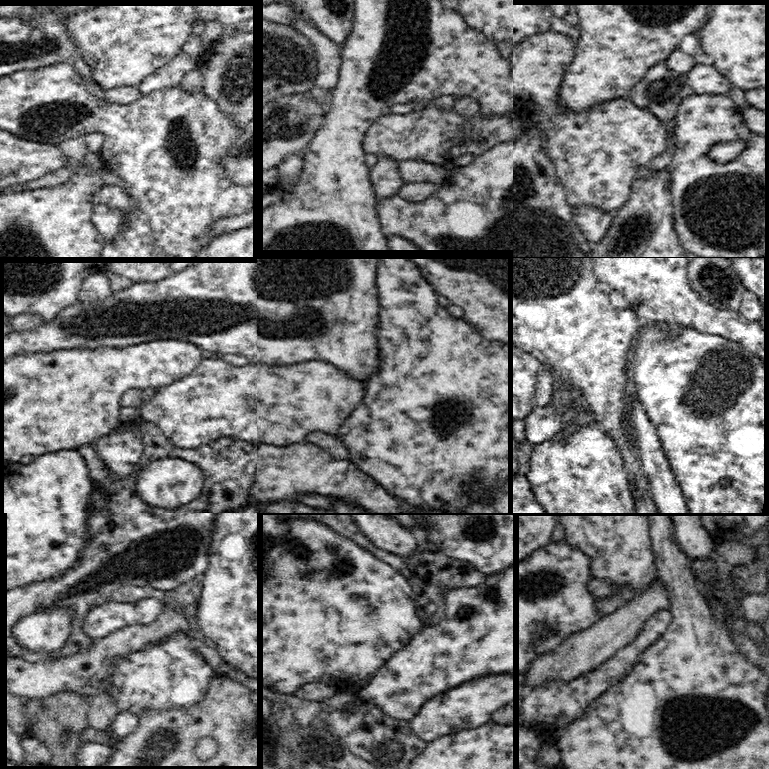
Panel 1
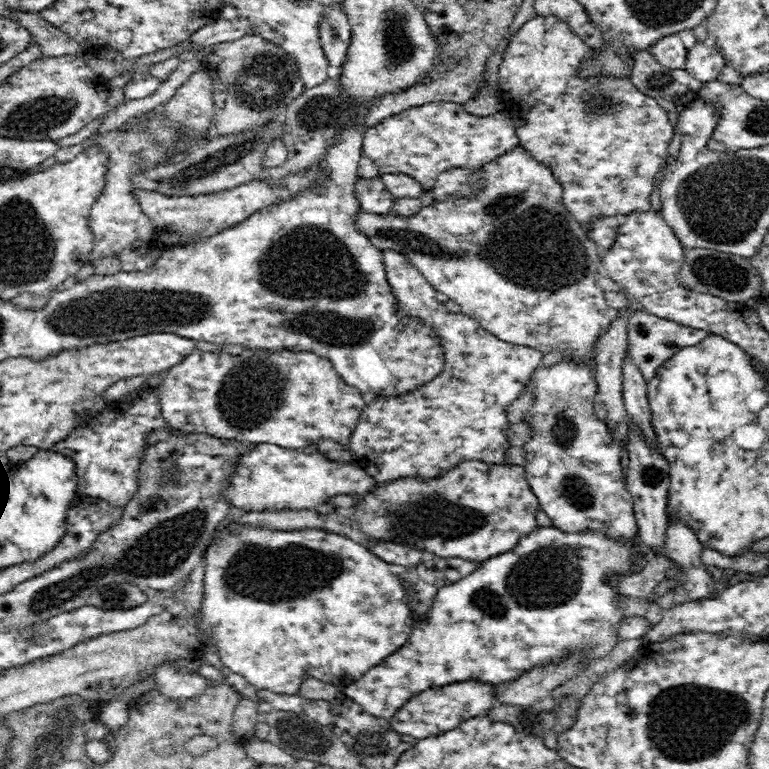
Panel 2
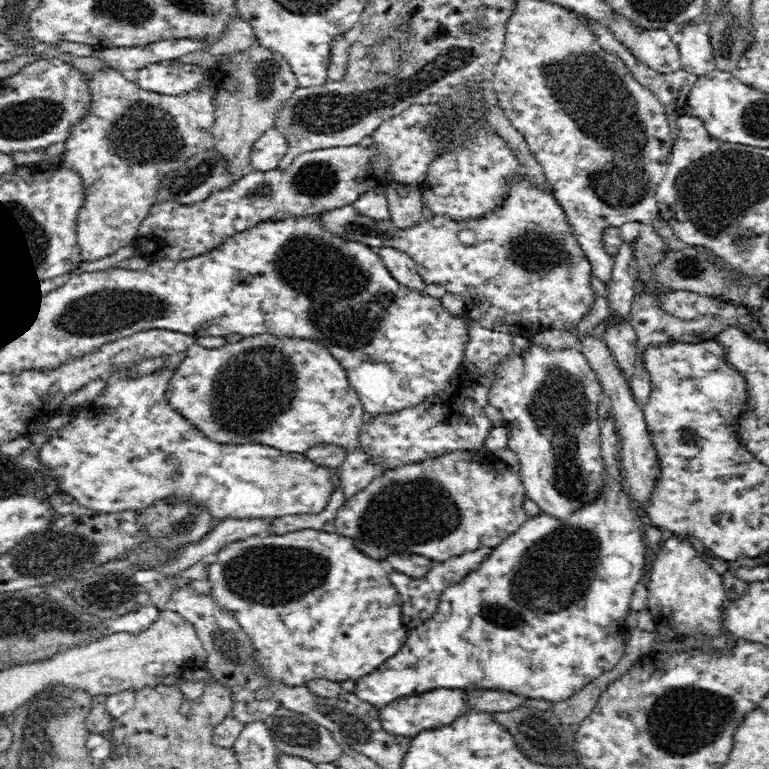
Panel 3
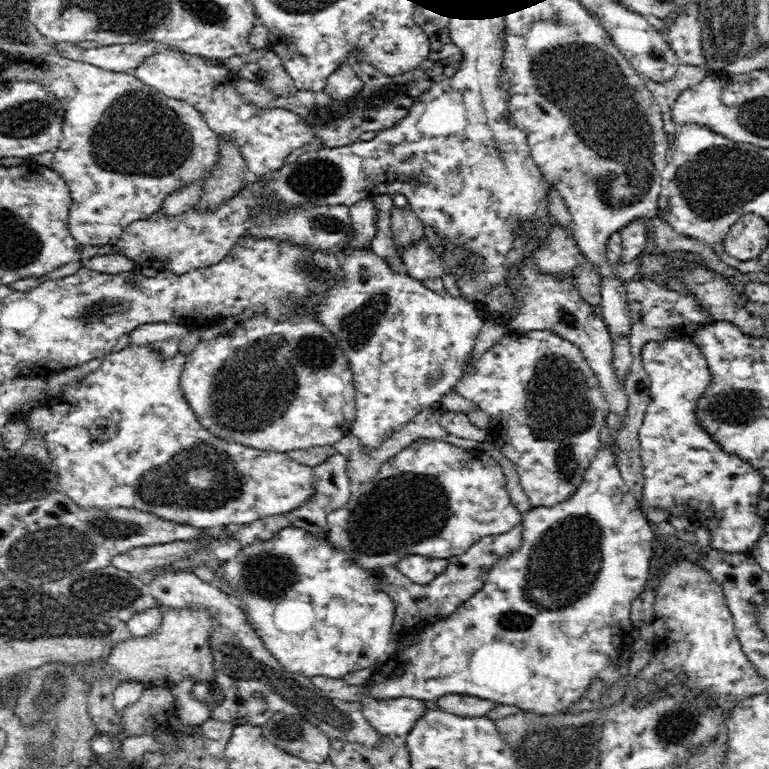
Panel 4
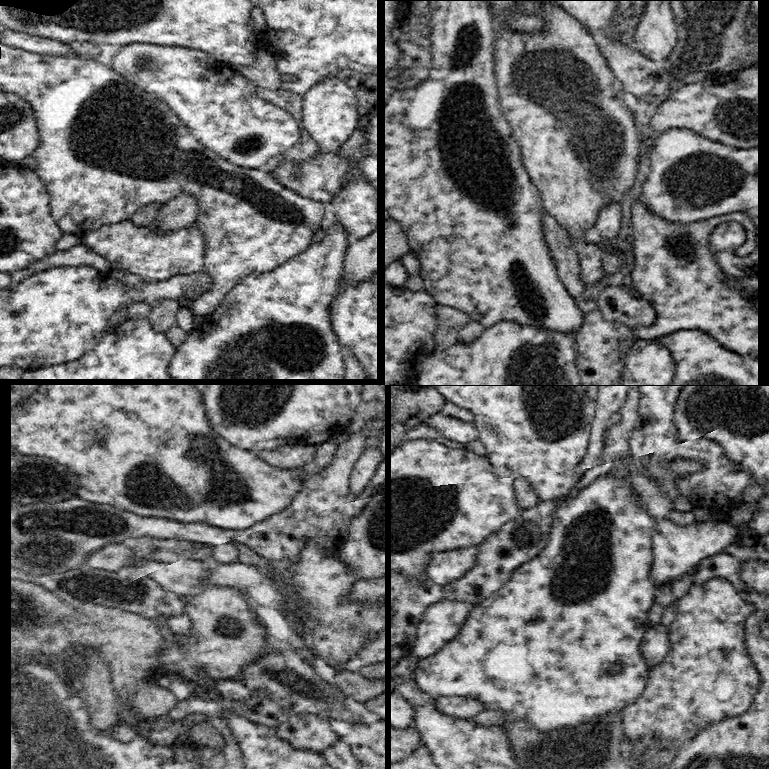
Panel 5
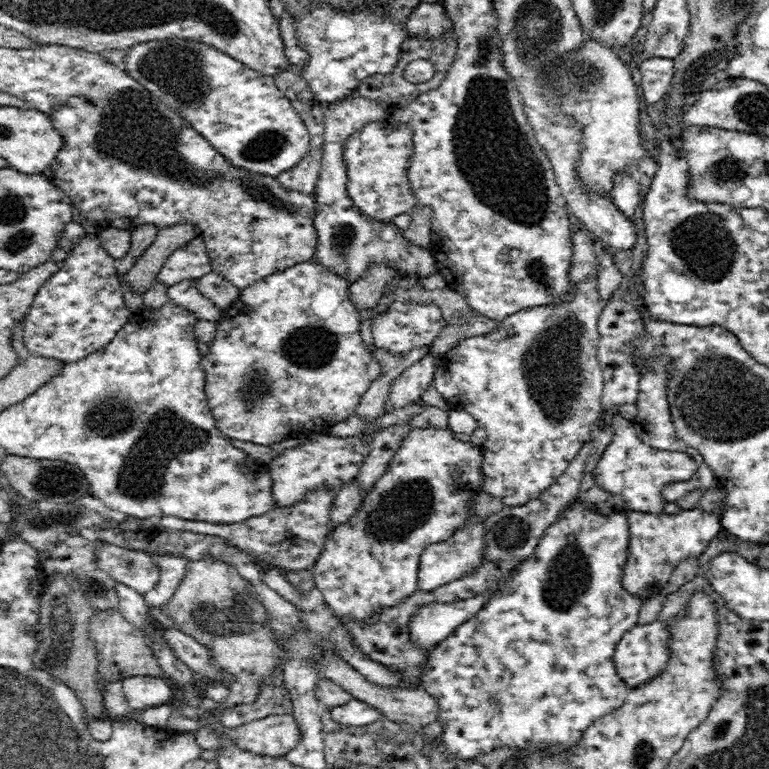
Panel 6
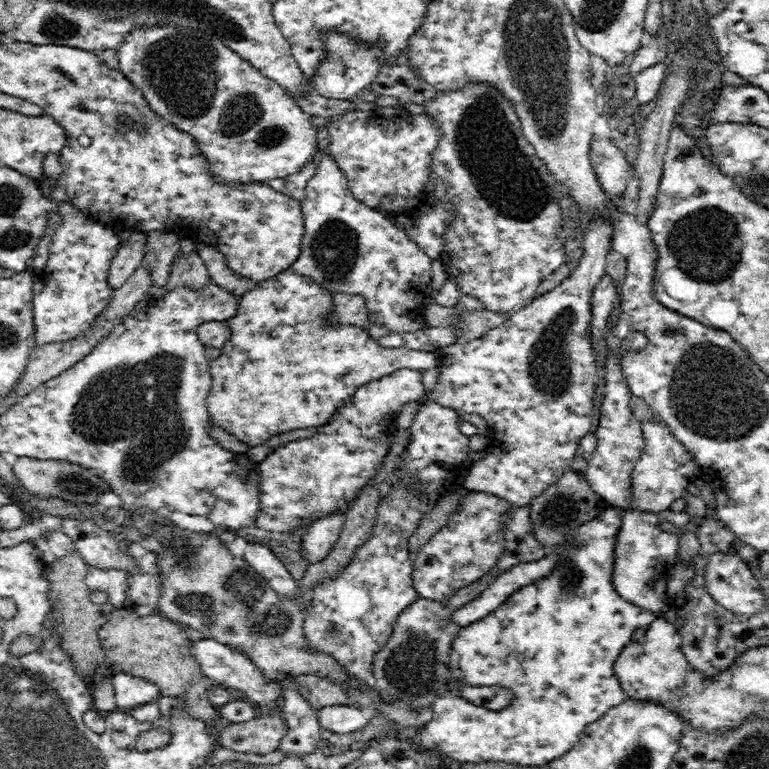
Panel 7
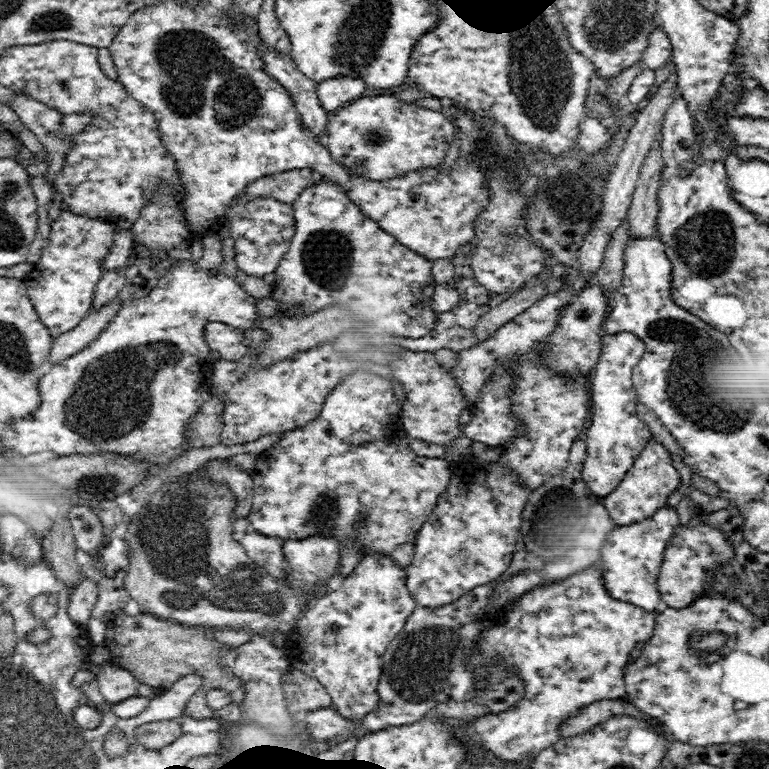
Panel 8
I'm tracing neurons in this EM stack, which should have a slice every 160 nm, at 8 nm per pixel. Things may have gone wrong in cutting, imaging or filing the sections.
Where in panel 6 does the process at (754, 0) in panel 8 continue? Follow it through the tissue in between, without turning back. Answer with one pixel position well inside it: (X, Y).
(767, 53)

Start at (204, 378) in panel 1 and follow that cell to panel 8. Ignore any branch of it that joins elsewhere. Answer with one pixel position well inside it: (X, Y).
(258, 402)

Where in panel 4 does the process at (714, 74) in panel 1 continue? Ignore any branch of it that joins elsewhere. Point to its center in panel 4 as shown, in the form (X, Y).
(685, 36)

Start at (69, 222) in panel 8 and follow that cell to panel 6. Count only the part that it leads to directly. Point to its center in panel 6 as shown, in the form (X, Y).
(81, 308)

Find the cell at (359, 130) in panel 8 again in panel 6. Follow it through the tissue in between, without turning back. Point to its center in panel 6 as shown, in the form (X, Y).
(377, 161)

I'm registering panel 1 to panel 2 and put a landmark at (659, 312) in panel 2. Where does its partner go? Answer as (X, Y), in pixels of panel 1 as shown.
(654, 313)

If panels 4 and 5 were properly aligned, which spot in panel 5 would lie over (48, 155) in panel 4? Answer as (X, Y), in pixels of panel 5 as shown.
(31, 152)

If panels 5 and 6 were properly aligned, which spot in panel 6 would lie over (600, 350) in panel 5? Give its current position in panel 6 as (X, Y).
(620, 346)

